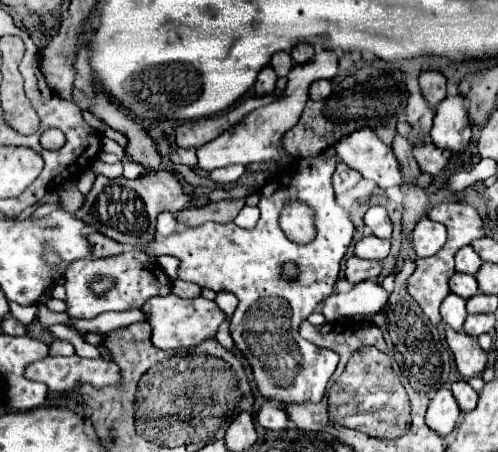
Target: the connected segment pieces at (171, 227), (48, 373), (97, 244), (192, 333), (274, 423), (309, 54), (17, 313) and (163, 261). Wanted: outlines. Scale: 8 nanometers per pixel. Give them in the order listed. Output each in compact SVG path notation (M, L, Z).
M161 213L159 215L159 229L157 229L157 233L161 237L169 237L171 233L175 233L175 229L177 229L175 215L173 213Z
M79 355L47 357L29 363L23 377L47 383L53 393L69 393L81 383L91 383L93 387L111 385L119 381L119 369L107 359L83 359Z
M91 231L89 233L89 239L91 239L91 247L95 251L95 257L109 257L109 255L117 255L117 253L123 253L125 245L109 239L107 235L99 233L99 231Z
M169 293L165 297L149 299L143 305L143 311L149 315L147 323L153 327L151 341L155 343L155 347L169 349L169 351L187 349L187 347L193 347L195 343L201 343L203 339L215 337L215 331L217 331L219 323L223 323L223 313L215 305L215 301L207 301L203 297L181 299L173 293Z
M269 403L259 409L257 421L259 421L259 425L263 425L267 429L277 429L277 431L287 429L287 413L283 409L269 405Z
M299 45L299 47L295 47L293 51L291 51L291 59L295 61L295 63L307 63L307 61L311 61L313 59L313 47L311 45Z
M11 303L11 315L21 321L23 325L29 325L35 315L37 315L37 305L19 305L19 303Z
M159 257L157 259L159 261L159 265L163 267L163 271L171 277L171 279L177 279L177 267L179 267L179 261L175 259L175 257Z

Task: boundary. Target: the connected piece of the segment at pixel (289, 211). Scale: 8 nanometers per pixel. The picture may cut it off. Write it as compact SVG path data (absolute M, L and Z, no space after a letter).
M287 199L279 215L279 225L287 239L295 243L309 243L315 239L315 213L307 203Z

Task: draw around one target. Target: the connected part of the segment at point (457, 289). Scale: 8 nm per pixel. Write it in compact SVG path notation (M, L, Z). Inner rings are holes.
M455 273L451 279L449 279L449 287L455 295L463 297L463 299L469 299L471 295L475 295L479 291L477 287L477 281L473 275L463 275L463 273Z

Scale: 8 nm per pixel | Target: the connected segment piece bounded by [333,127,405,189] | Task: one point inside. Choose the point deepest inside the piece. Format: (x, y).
(362, 150)

